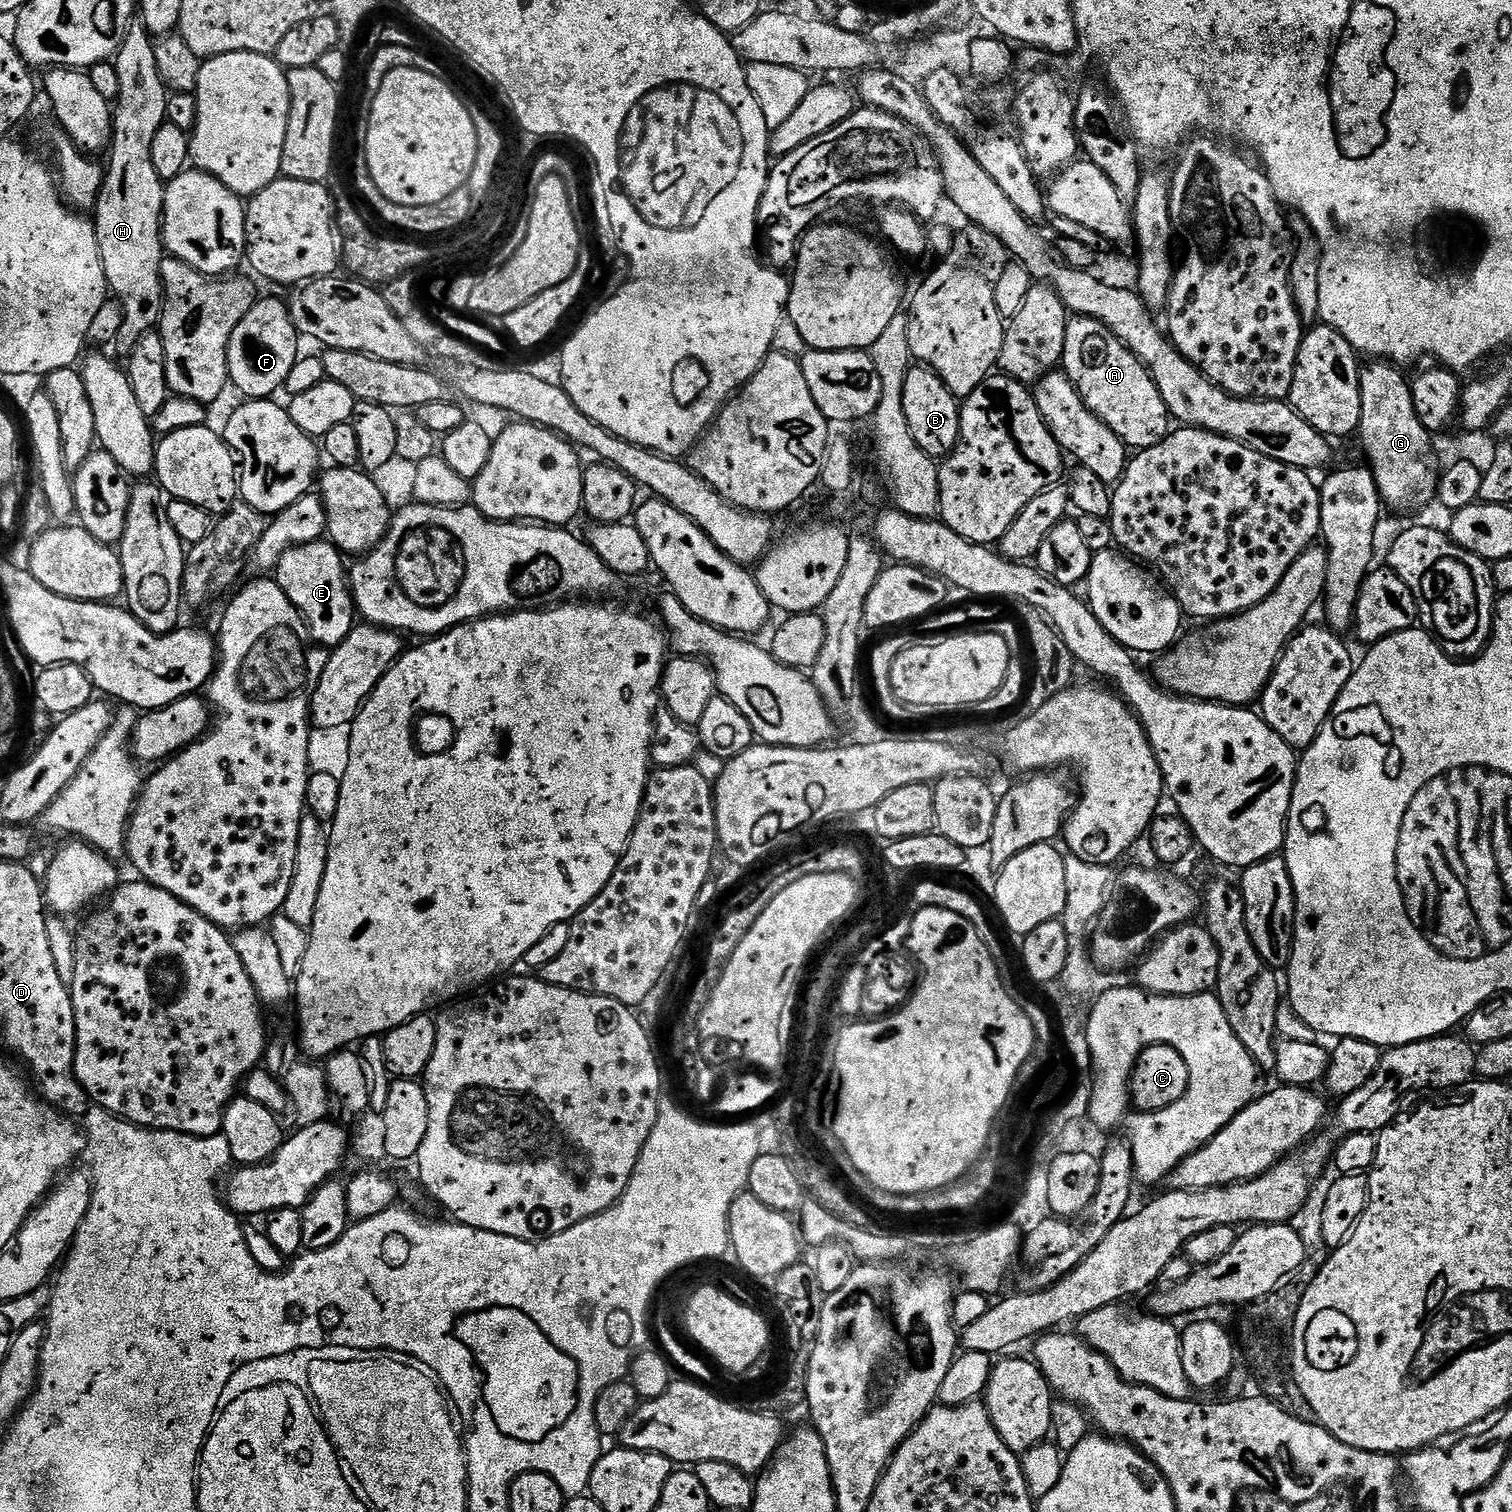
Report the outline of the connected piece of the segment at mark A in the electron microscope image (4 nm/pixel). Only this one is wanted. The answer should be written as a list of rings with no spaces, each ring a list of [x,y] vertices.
[[[1078,316],[1069,319],[1066,326],[1066,342],[1064,343],[1064,359],[1062,371],[1070,378],[1070,382],[1078,390],[1084,404],[1105,424],[1110,431],[1118,434],[1118,438],[1129,449],[1143,450],[1162,442],[1170,431],[1170,417],[1166,402],[1162,402],[1162,394],[1152,380],[1143,362],[1120,341],[1102,322],[1090,316]]]

